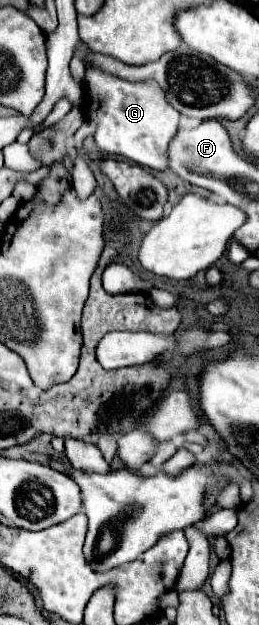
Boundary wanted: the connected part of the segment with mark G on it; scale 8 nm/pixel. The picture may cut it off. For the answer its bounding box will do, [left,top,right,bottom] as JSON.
[83,62,179,170]

